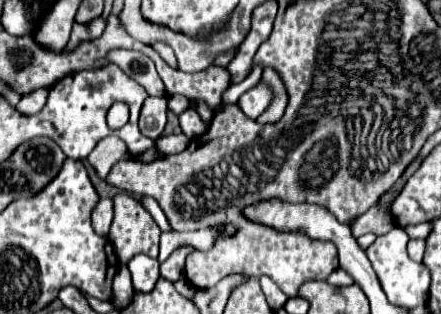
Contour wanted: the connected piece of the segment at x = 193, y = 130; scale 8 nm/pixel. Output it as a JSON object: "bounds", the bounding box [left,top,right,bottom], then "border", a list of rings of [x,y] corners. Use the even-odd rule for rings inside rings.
{"bounds":[180,107,206,139],"border":[[[188,107],[188,109],[180,115],[180,127],[182,127],[184,135],[190,137],[190,139],[196,139],[198,135],[202,135],[202,133],[206,131],[206,123],[204,123],[202,117],[198,115],[198,111],[192,109],[192,107]]]}

